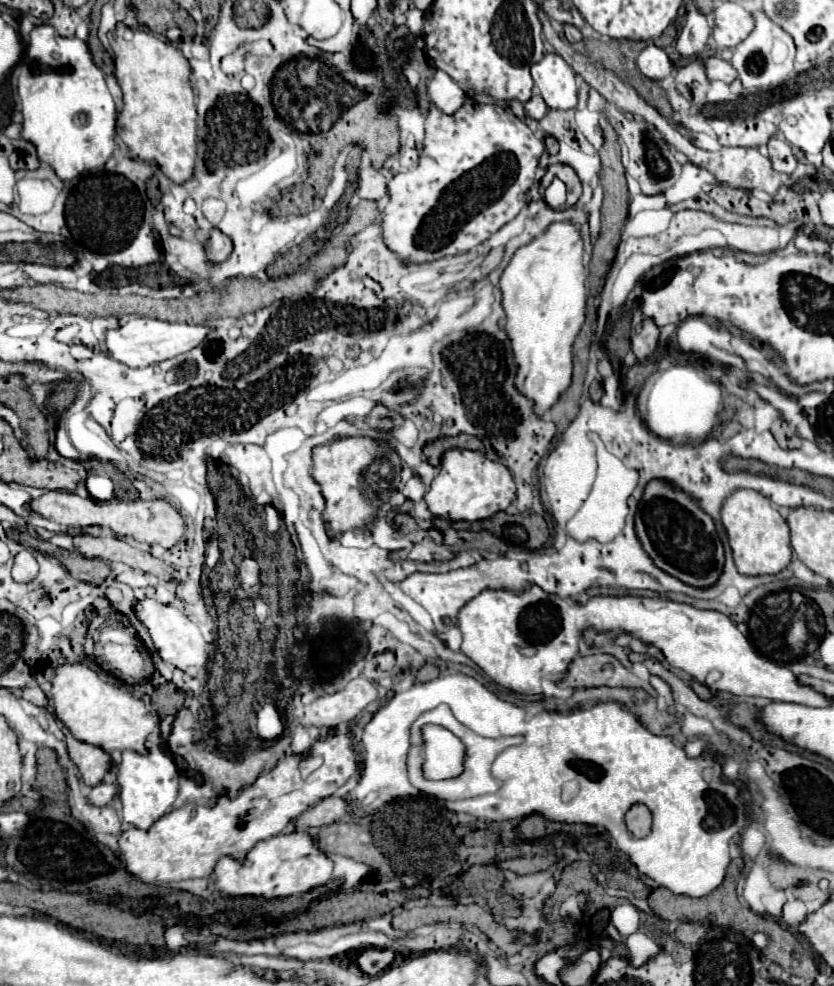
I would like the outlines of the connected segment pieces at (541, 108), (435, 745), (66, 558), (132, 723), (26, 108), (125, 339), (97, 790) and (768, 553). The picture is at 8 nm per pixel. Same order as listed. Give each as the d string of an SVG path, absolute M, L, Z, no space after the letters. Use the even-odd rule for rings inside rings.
M533 95L533 97L531 97L527 103L525 103L525 111L527 111L527 115L529 115L531 119L541 121L541 119L545 117L545 113L547 113L547 105L545 105L543 97Z
M441 727L425 729L427 749L425 749L425 771L431 779L445 779L461 773L461 761L465 755L463 743L449 731Z
M37 541L33 547L43 551L43 553L59 557L63 567L79 581L101 585L109 577L109 573L111 573L111 567L105 561L101 561L101 559L87 559L79 551L65 551L65 549L53 547L51 543L45 543L45 541Z
M85 663L61 665L55 669L53 709L55 717L71 731L75 739L101 747L113 761L124 751L147 755L145 741L159 727L159 719L145 707L141 699L121 691L111 683L105 683Z
M39 25L29 35L23 65L19 61L15 69L19 81L17 89L23 103L21 135L37 147L41 163L49 163L63 181L75 179L85 171L103 167L117 149L117 105L111 97L103 71L93 63L87 41L81 41L77 37L59 37L51 25ZM79 115L85 115L85 121L81 121Z
M133 317L127 325L109 331L107 333L107 347L109 353L119 361L129 367L147 367L151 363L159 363L171 357L177 357L195 345L203 341L207 335L207 327L201 325L187 325L187 323L169 323L161 319L149 319L149 317Z
M99 783L97 787L91 789L89 803L97 807L105 807L113 801L113 797L117 797L117 793L119 793L119 787L115 783Z
M739 489L727 497L723 503L721 521L729 533L729 543L733 549L733 559L743 575L775 575L791 563L791 541L787 519L757 491Z

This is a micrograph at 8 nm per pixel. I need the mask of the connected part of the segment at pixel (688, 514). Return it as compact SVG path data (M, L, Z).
M651 479L645 485L643 497L635 511L635 533L637 533L637 539L643 547L643 551L653 561L653 565L659 567L661 571L665 571L667 575L673 575L675 579L683 581L685 585L699 587L699 589L707 589L719 581L723 567L725 567L725 549L723 549L723 541L717 535L715 521L711 515L707 515L699 507L697 499L693 499L689 493L675 487L673 483L669 483L665 479Z

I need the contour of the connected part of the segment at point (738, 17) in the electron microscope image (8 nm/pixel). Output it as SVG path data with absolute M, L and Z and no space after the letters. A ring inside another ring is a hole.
M725 1L715 9L713 17L715 17L713 37L719 49L739 45L739 41L743 41L755 27L751 11L747 11L737 1Z

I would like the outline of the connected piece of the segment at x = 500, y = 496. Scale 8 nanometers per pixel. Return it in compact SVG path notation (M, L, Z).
M451 449L443 457L439 475L433 479L429 493L425 495L427 507L435 517L449 521L481 521L491 519L495 513L505 511L517 499L517 489L507 467L489 461L483 453L467 449Z

